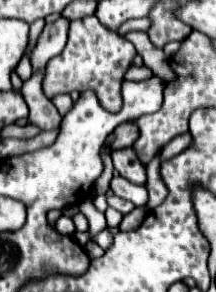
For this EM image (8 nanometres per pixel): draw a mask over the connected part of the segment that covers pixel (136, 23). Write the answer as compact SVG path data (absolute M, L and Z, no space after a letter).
M150 17L130 19L130 21L126 21L126 23L118 29L118 33L124 35L124 33L128 33L128 31L148 31L148 27L150 27Z

